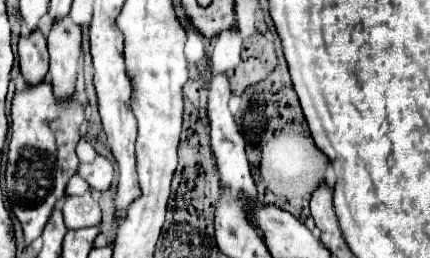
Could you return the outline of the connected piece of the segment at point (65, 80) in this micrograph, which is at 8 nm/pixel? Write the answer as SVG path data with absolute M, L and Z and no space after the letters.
M71 17L53 21L47 35L49 47L49 77L57 97L75 93L77 75L81 71L81 27Z

